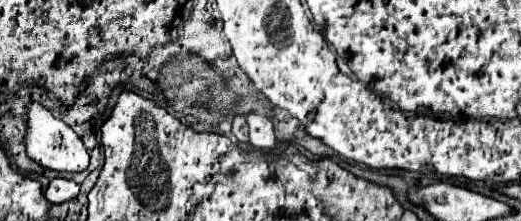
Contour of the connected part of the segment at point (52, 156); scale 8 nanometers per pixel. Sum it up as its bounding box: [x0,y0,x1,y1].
[26,103,90,171]

